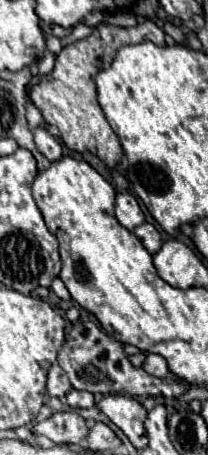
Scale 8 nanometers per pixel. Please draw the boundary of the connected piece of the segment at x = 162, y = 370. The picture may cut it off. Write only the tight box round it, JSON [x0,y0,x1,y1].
[143,353,169,377]

